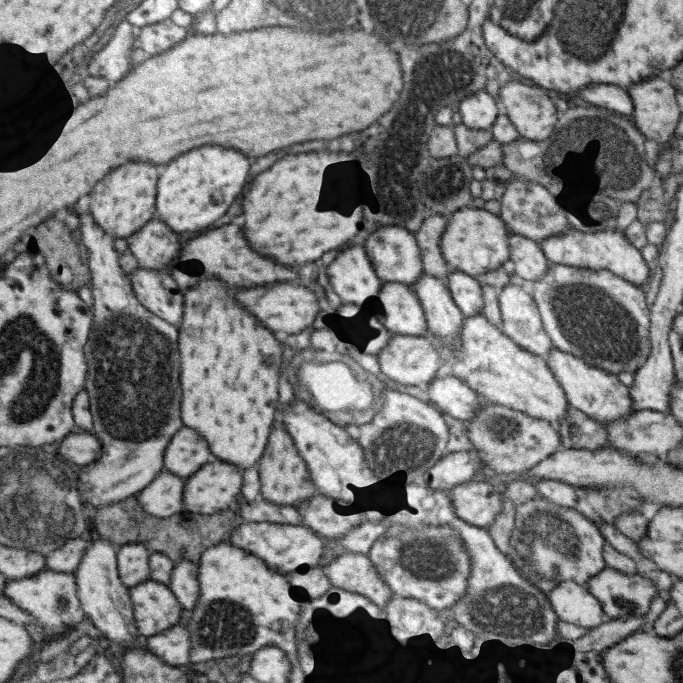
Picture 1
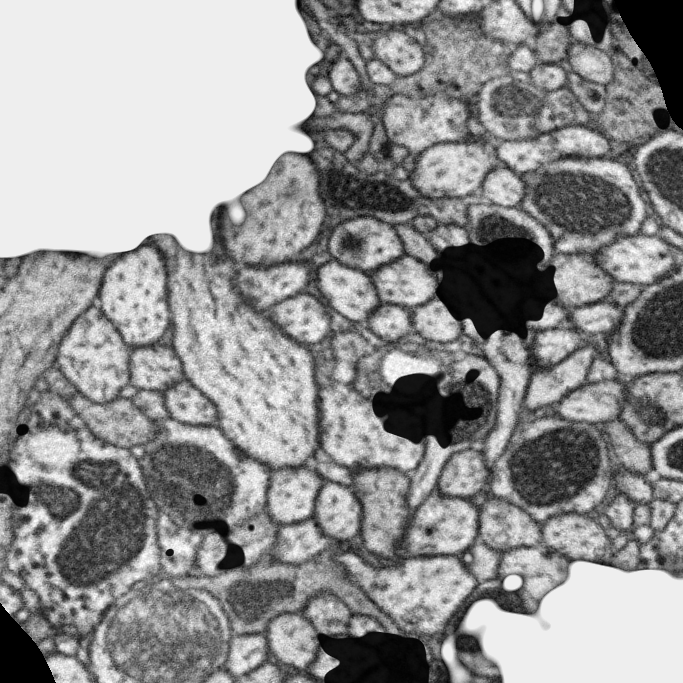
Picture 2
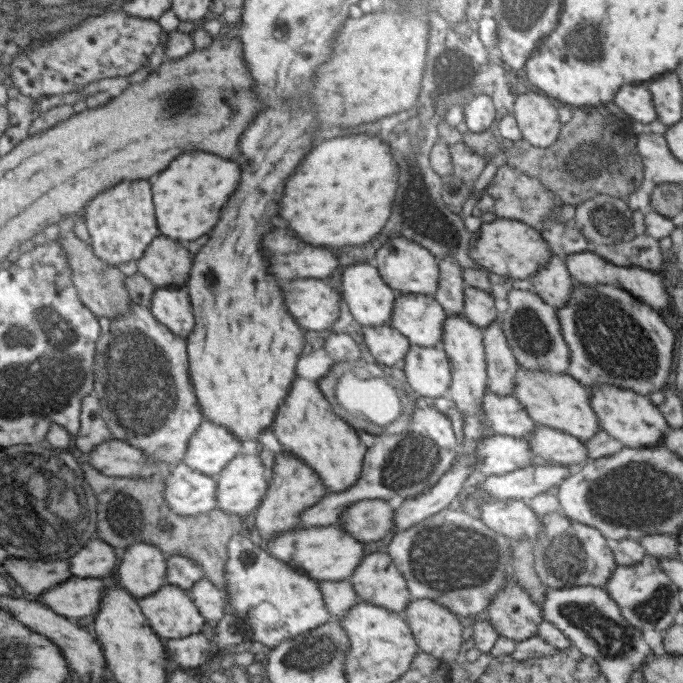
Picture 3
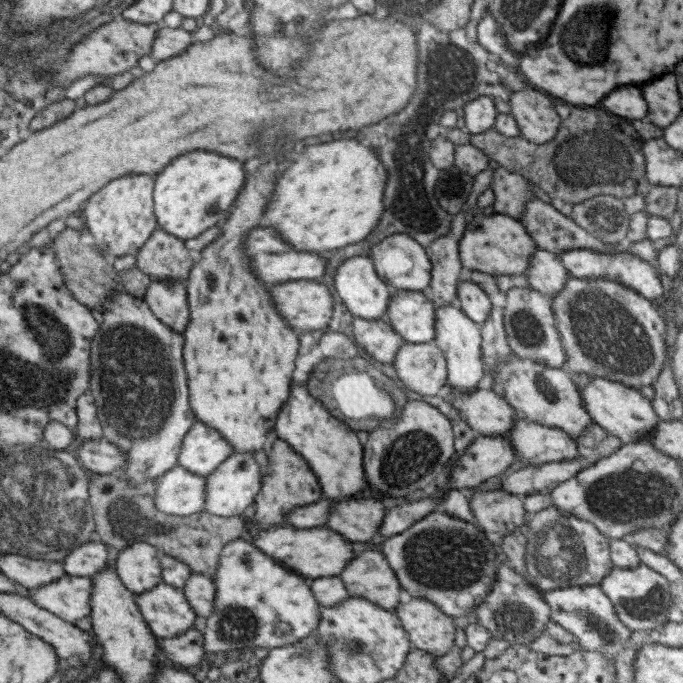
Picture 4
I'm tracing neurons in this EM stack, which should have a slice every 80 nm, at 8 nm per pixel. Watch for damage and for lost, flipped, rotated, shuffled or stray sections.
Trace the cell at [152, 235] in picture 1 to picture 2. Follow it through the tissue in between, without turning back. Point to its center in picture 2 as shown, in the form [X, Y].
[157, 367]

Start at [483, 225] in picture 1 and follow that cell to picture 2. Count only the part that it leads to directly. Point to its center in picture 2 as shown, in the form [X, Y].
[457, 170]

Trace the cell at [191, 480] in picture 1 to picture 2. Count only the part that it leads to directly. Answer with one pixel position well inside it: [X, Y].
[337, 514]

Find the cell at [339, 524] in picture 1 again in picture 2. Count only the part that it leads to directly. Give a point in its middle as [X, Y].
[464, 475]

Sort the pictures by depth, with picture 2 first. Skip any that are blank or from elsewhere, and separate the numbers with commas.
2, 3, 4, 1

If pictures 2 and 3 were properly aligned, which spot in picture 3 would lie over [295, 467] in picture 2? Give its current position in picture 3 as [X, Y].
[237, 425]

